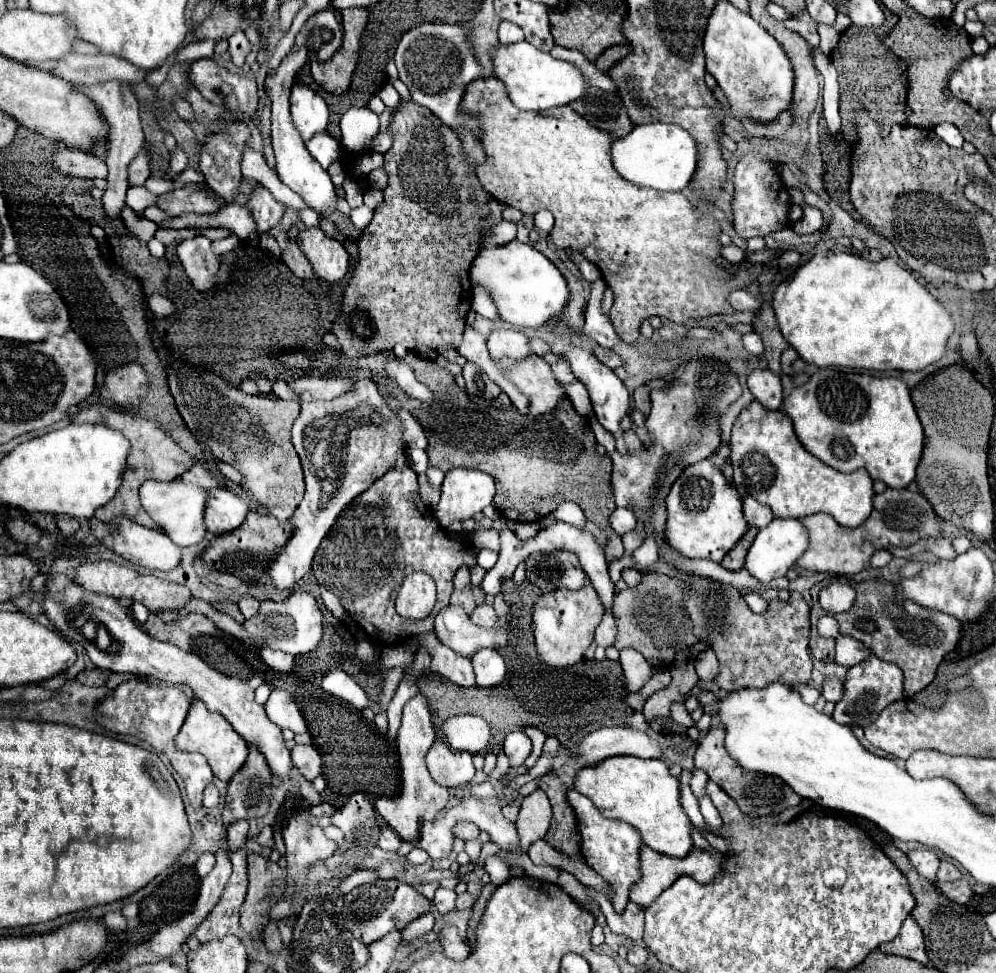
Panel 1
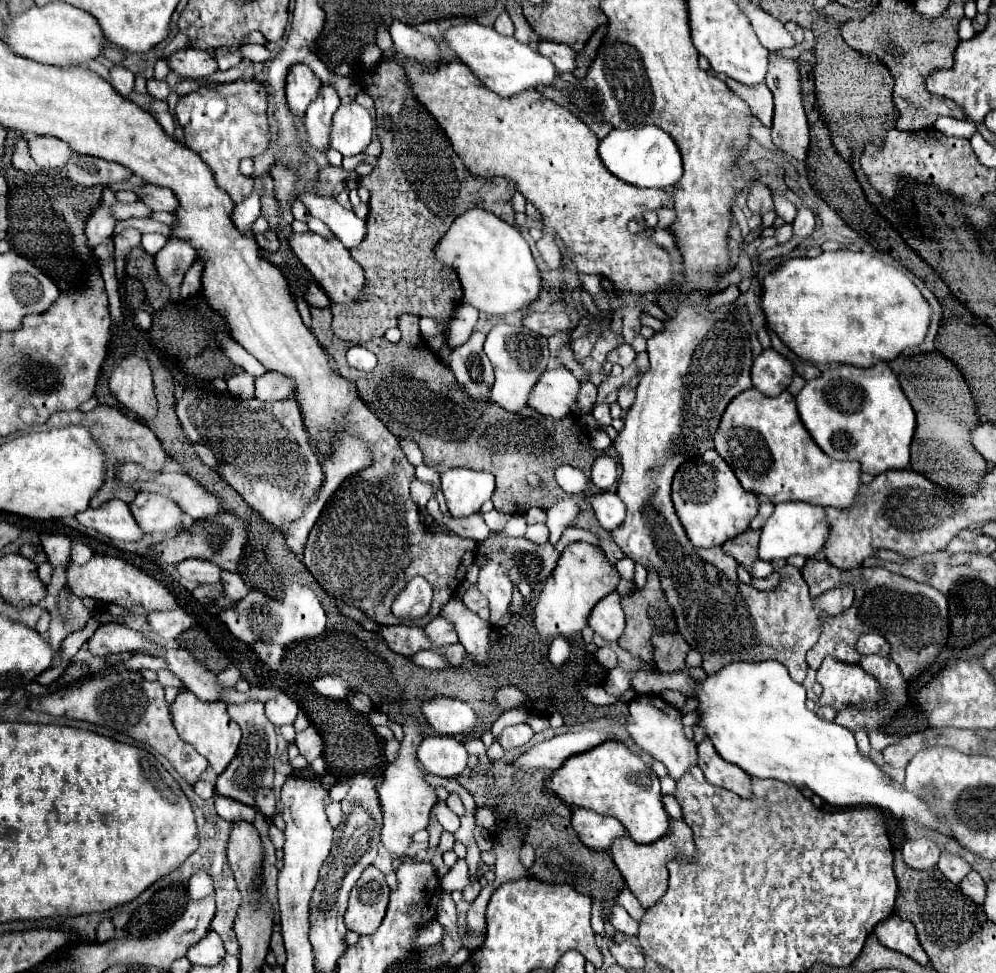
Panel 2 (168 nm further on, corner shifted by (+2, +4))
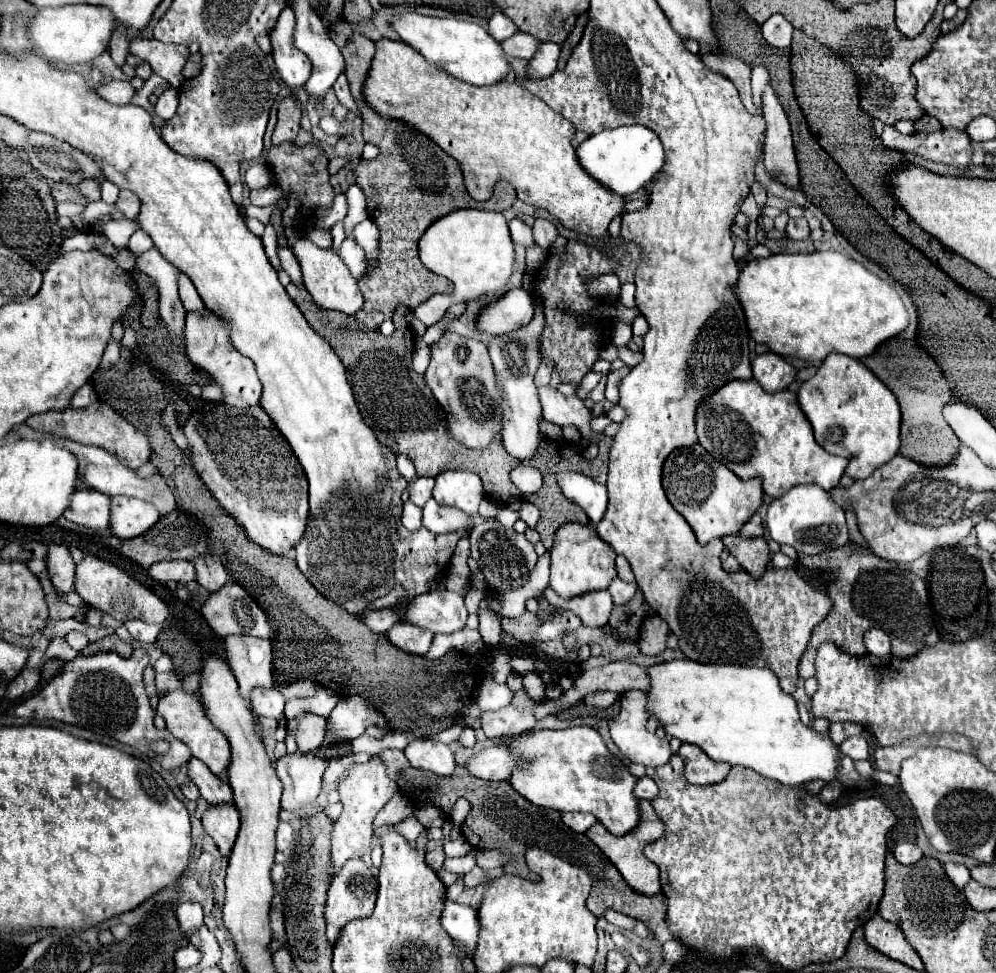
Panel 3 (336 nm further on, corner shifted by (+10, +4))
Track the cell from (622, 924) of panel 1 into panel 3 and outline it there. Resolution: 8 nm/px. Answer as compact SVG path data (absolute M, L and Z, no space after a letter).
M613 909L605 911L603 917L605 917L611 925L615 925L615 927L619 927L619 929L623 929L623 931L631 931L631 929L635 927L635 919L633 919L633 917L629 917L629 915L625 915L625 913L617 913L617 911L613 911Z

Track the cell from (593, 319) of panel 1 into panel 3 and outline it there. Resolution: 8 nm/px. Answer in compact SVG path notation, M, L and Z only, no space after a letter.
M523 287L509 289L497 301L485 305L477 315L477 329L487 335L505 335L533 319L533 299Z

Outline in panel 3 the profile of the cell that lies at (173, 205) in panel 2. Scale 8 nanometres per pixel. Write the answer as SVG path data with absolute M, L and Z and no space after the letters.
M121 191L121 193L119 193L119 199L115 201L115 207L117 207L127 219L135 219L135 217L139 215L141 203L139 203L139 199L137 199L135 193L131 193L131 191Z

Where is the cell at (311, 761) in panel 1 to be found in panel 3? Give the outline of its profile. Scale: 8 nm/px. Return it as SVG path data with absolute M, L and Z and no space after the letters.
M307 713L297 725L299 751L315 751L322 746L328 731L328 719Z

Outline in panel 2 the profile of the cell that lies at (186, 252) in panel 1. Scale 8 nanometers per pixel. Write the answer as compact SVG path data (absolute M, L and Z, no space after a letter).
M171 237L165 249L155 255L155 267L163 283L167 283L167 287L171 289L171 297L177 297L177 289L183 281L183 275L195 263L195 259L195 247L189 241L177 237Z

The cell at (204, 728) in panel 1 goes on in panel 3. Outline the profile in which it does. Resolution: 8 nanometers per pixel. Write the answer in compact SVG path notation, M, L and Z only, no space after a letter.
M175 689L175 691L171 691L171 693L165 693L165 695L159 697L157 713L165 719L167 729L169 729L179 741L183 741L183 743L191 749L193 757L201 759L215 775L219 775L219 773L223 773L223 771L227 769L229 759L231 759L229 741L227 741L227 737L207 719L201 701L199 701L195 695L185 693L183 689Z

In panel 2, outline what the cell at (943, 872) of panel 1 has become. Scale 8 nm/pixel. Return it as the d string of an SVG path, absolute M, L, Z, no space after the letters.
M947 853L941 855L937 867L939 867L941 873L943 873L949 881L953 881L953 883L959 883L959 881L971 871L971 865L969 865L965 859L961 859L961 857L957 857L957 855L947 855Z

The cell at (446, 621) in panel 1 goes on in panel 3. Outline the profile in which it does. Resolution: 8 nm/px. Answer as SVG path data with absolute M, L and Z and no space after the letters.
M397 623L397 625L393 625L393 629L389 629L387 639L407 653L425 655L431 647L433 633L425 631L417 625L411 625L411 623Z

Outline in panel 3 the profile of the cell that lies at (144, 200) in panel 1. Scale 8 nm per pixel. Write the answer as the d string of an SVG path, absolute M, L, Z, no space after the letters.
M103 181L101 183L101 201L115 203L117 201L117 195L119 195L119 189L111 181Z

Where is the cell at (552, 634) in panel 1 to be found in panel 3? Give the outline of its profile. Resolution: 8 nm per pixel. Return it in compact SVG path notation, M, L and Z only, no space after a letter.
M567 523L555 533L555 543L551 547L551 581L549 585L563 597L577 597L595 589L607 589L611 579L617 577L615 571L615 549L597 537L597 531L589 525Z

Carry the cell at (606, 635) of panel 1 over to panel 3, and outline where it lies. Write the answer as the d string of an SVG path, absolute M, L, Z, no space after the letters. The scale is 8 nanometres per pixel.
M549 587L543 591L543 595L553 607L561 607L579 615L583 625L587 627L605 627L613 609L613 601L607 589L593 591L587 595L577 595L577 597L571 597L569 601L565 601L563 597L557 597L557 593L553 593L553 589Z

